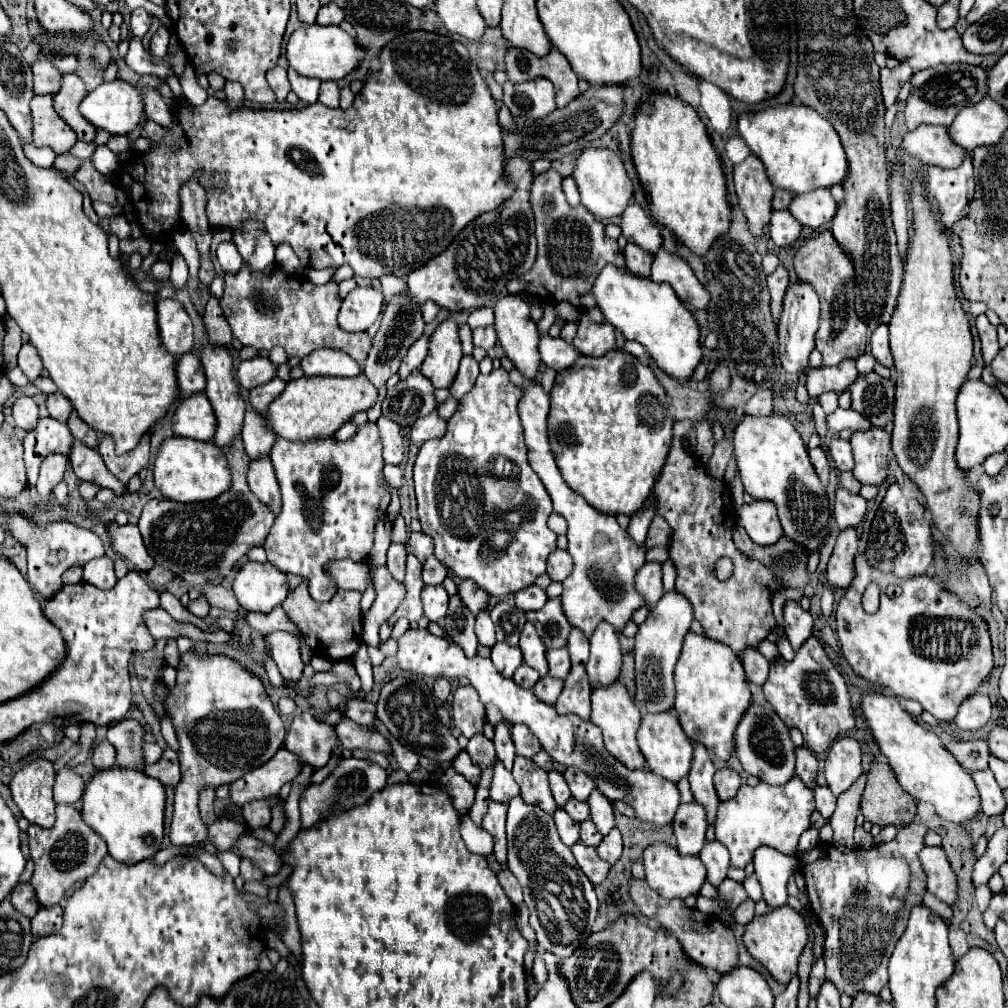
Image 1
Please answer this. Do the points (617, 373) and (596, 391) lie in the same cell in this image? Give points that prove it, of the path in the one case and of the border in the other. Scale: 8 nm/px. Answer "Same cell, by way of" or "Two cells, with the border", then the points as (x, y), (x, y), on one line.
Same cell, by way of (599, 393)

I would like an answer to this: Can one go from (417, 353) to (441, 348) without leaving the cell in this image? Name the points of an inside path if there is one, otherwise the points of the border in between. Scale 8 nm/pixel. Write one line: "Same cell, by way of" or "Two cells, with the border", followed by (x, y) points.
Two cells, with the border (420, 369), (422, 367), (422, 364), (424, 363), (424, 360), (427, 358), (429, 345), (431, 345), (431, 337)

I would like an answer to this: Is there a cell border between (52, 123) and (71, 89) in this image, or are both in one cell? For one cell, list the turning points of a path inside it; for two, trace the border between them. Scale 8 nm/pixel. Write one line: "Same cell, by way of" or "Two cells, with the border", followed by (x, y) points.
Two cells, with the border (53, 95), (53, 103), (56, 112), (58, 112), (58, 114), (68, 123), (68, 126), (72, 127), (72, 130), (75, 130), (77, 132), (77, 139)

